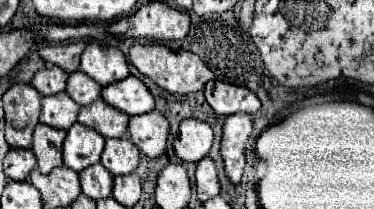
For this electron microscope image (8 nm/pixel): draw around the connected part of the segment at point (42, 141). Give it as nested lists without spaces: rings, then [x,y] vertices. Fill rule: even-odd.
[[[38,123],[34,129],[34,147],[38,159],[38,169],[42,173],[50,173],[54,167],[62,165],[62,143],[64,143],[66,131],[48,127],[44,123]]]

